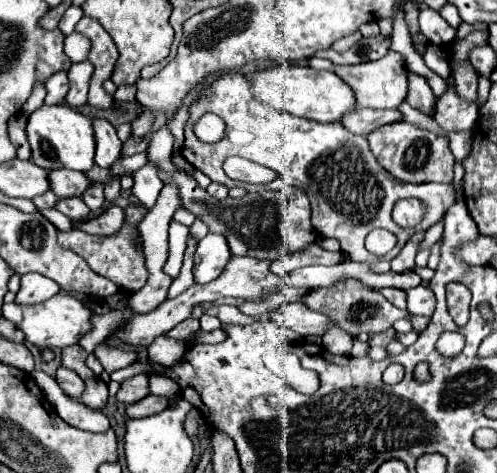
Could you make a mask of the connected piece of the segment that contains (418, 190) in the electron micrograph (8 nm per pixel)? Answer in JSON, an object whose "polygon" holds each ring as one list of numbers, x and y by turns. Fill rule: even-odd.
{"polygon":[[229,72,219,76,211,86,205,86,197,98,189,106,189,120,185,124,185,144,183,156,209,176,213,182,219,182,227,188,253,188,257,184,235,182,225,176,221,164,229,156,243,156,251,162,259,162,275,172,275,180,259,186,261,190,279,190,279,186,301,186,313,208,311,224,317,234,325,238,337,238,341,242,341,250,351,256,353,262,377,262,379,258,367,252,365,236,375,228,387,228,397,236,395,248,381,256,381,260,391,260,399,254,405,242,419,230,431,228,445,212,449,202,453,200,451,184,405,184,395,176,385,172,381,164,375,164,375,156,369,150,367,138,359,134,351,134,343,128,341,122,315,122,307,118,297,118,285,112,277,112,271,106,265,106,255,100,251,94,251,84,243,74],[207,112,219,114,225,120,227,134,217,144,201,144,193,134,193,124],[339,150,339,164,333,164,333,154],[401,198,417,198,425,204,425,214,419,226,401,228,393,222,391,210]]}

